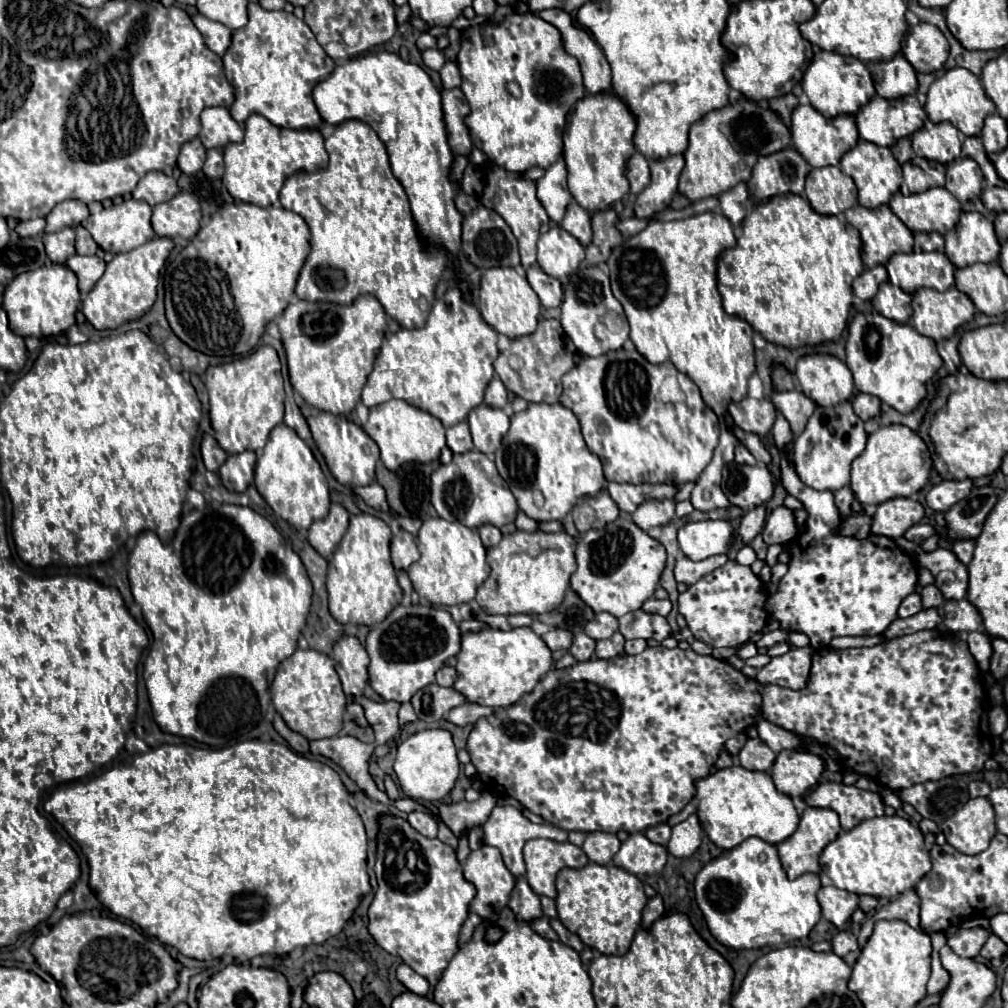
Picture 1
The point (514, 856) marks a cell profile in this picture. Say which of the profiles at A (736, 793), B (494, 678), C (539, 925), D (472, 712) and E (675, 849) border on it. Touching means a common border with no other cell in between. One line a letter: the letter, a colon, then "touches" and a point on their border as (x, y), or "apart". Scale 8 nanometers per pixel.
A: apart
B: apart
C: apart
D: apart
E: apart

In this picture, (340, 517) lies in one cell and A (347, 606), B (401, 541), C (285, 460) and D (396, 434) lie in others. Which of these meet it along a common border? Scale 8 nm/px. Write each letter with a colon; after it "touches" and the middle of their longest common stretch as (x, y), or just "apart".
A: touches (342, 536)
B: apart
C: touches (320, 519)
D: apart

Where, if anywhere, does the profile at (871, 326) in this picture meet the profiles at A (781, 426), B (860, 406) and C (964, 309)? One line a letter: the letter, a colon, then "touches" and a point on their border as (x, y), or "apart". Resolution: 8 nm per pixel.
A: apart
B: touches (871, 394)
C: touches (921, 334)

